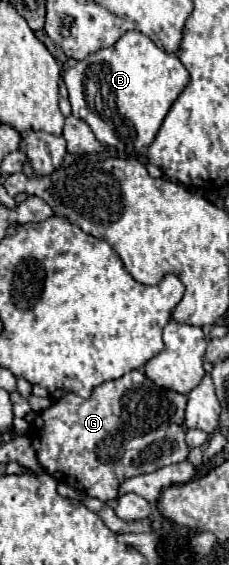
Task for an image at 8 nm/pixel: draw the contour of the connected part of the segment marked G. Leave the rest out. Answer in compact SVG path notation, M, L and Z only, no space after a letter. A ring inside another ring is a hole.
M130 371L120 379L106 381L98 385L90 399L80 399L74 393L64 393L62 399L52 403L48 409L40 411L30 425L30 441L36 451L36 457L42 469L52 475L58 483L66 483L78 491L84 491L100 501L118 499L120 483L130 477L154 473L160 467L186 461L188 445L184 441L184 433L176 433L168 437L164 431L166 425L184 425L184 409L186 397L176 391L166 391L156 387L142 371Z

